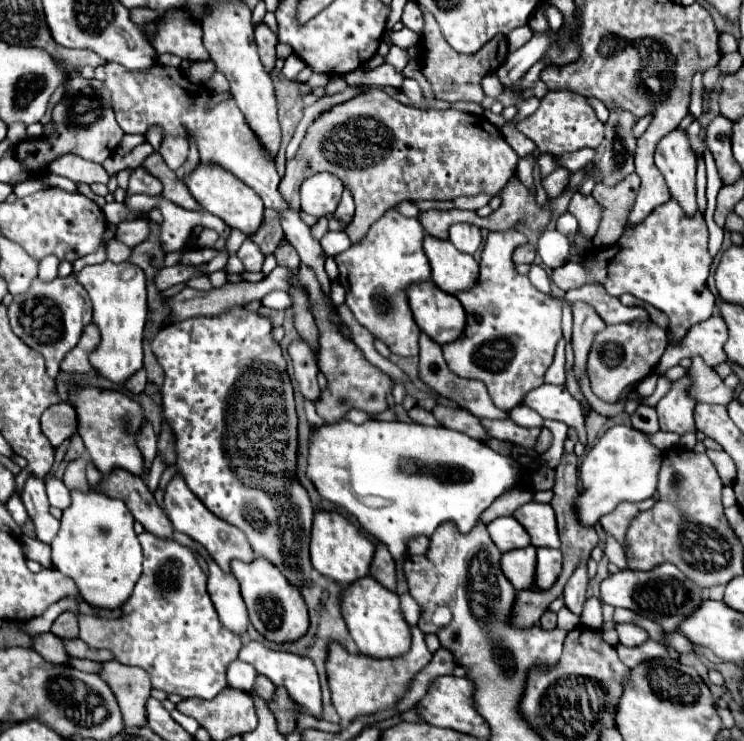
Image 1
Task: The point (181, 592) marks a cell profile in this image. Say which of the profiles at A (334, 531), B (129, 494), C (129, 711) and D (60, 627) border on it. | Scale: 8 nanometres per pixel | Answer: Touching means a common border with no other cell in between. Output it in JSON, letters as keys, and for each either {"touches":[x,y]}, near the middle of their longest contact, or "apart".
{"A":"apart","B":{"touches":[156,535]},"C":{"touches":[136,666]},"D":{"touches":[78,626]}}

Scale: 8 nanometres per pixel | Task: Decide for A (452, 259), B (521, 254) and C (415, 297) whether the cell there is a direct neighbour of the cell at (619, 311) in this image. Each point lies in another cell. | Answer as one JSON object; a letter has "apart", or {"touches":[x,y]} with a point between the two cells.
{"A":{"touches":[475,284]},"B":{"touches":[515,248]},"C":{"touches":[465,321]}}

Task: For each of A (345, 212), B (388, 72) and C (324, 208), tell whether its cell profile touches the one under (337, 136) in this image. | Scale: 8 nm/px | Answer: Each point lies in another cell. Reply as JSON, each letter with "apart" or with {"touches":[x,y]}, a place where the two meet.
{"A":{"touches":[353,202]},"B":{"touches":[376,86]},"C":{"touches":[315,172]}}

